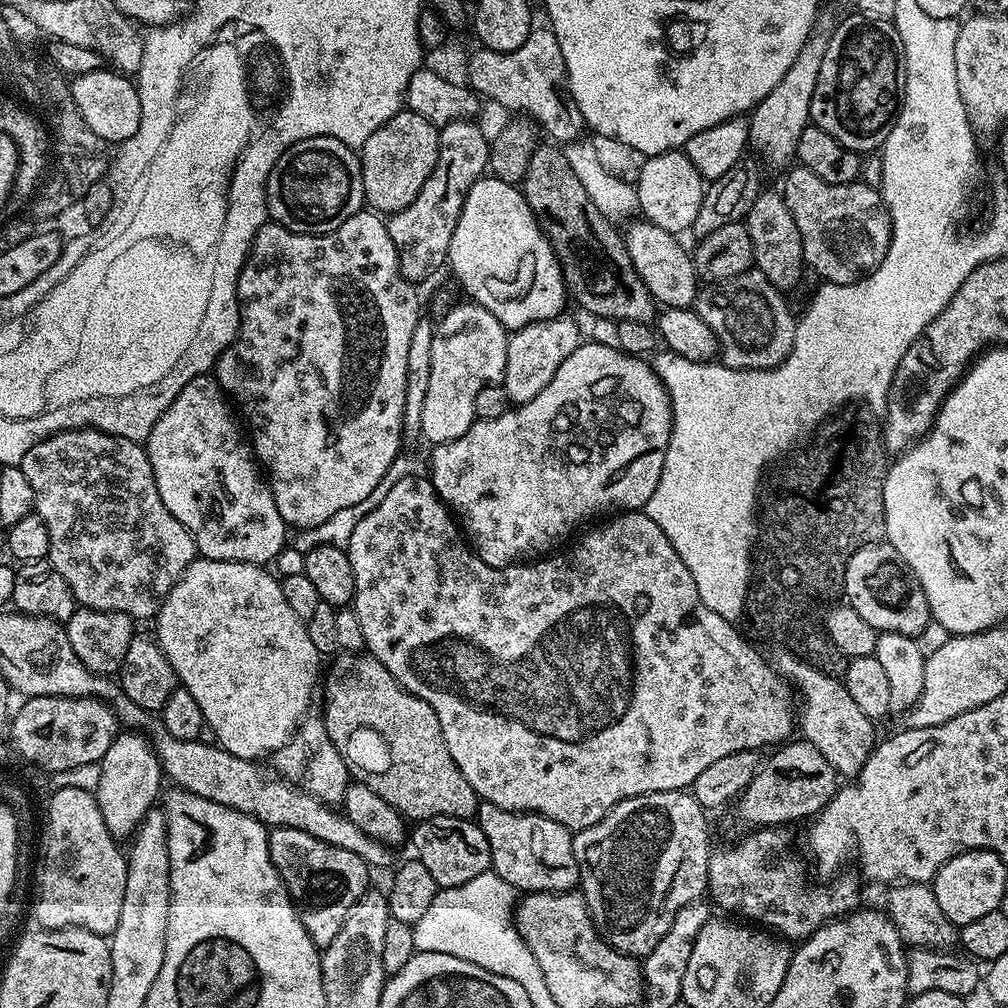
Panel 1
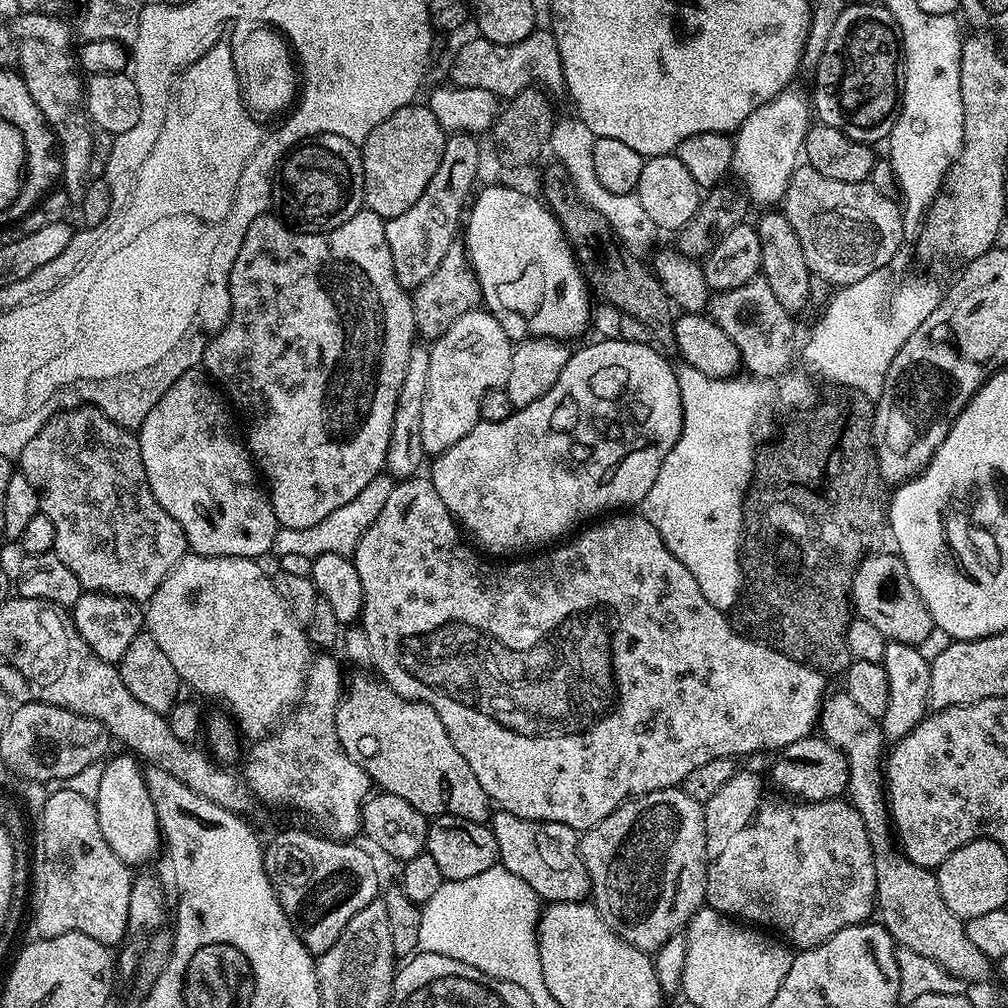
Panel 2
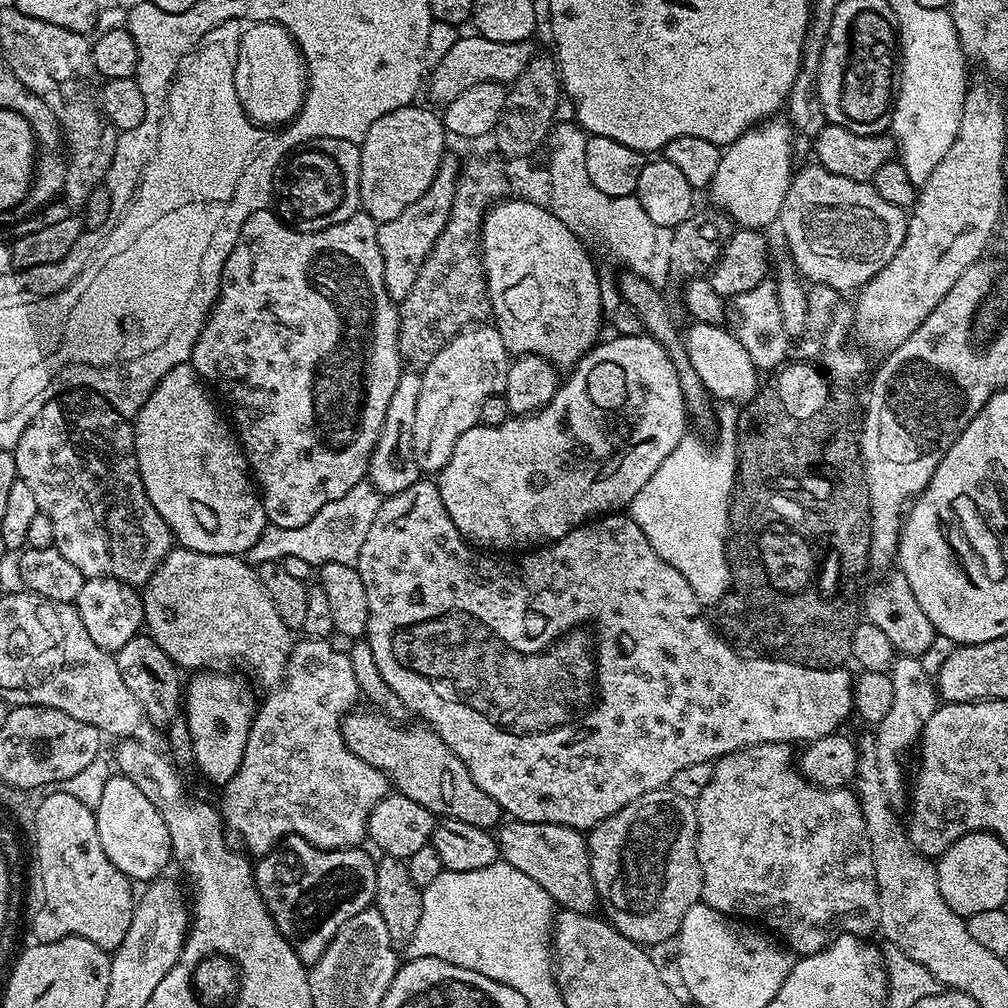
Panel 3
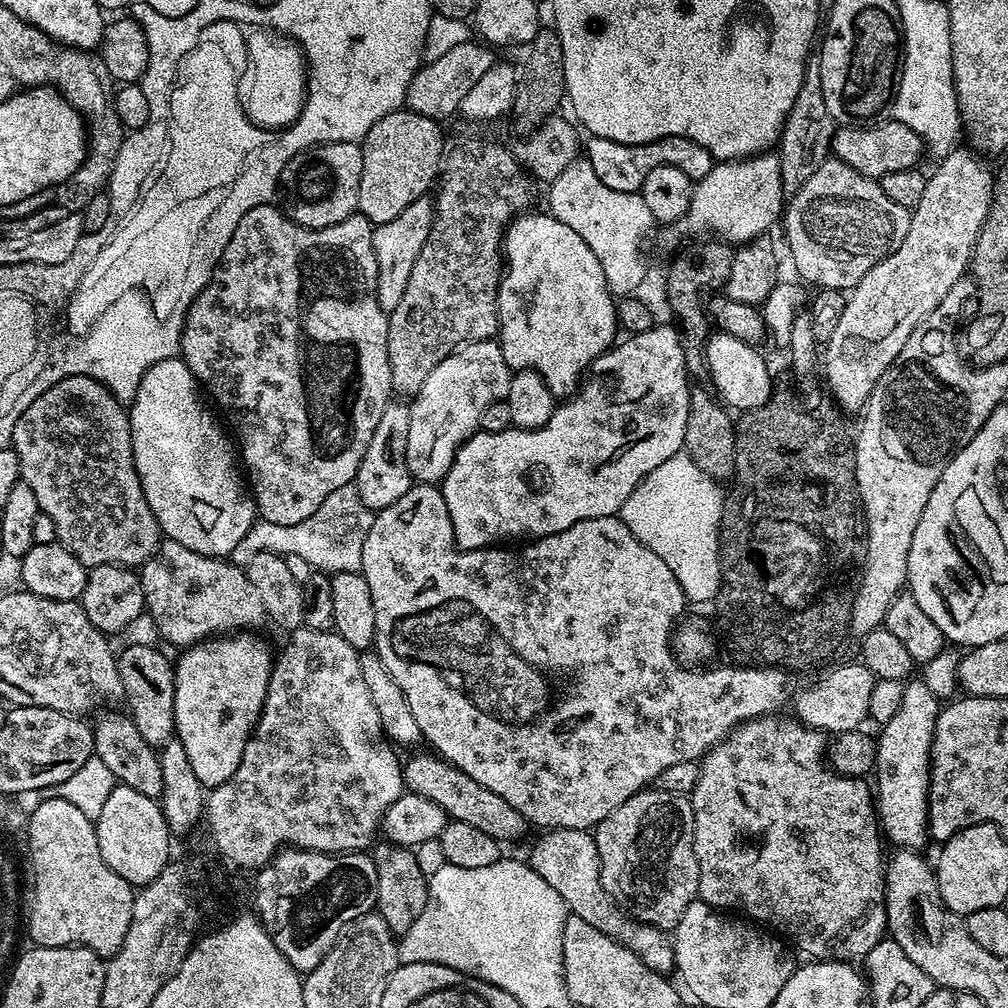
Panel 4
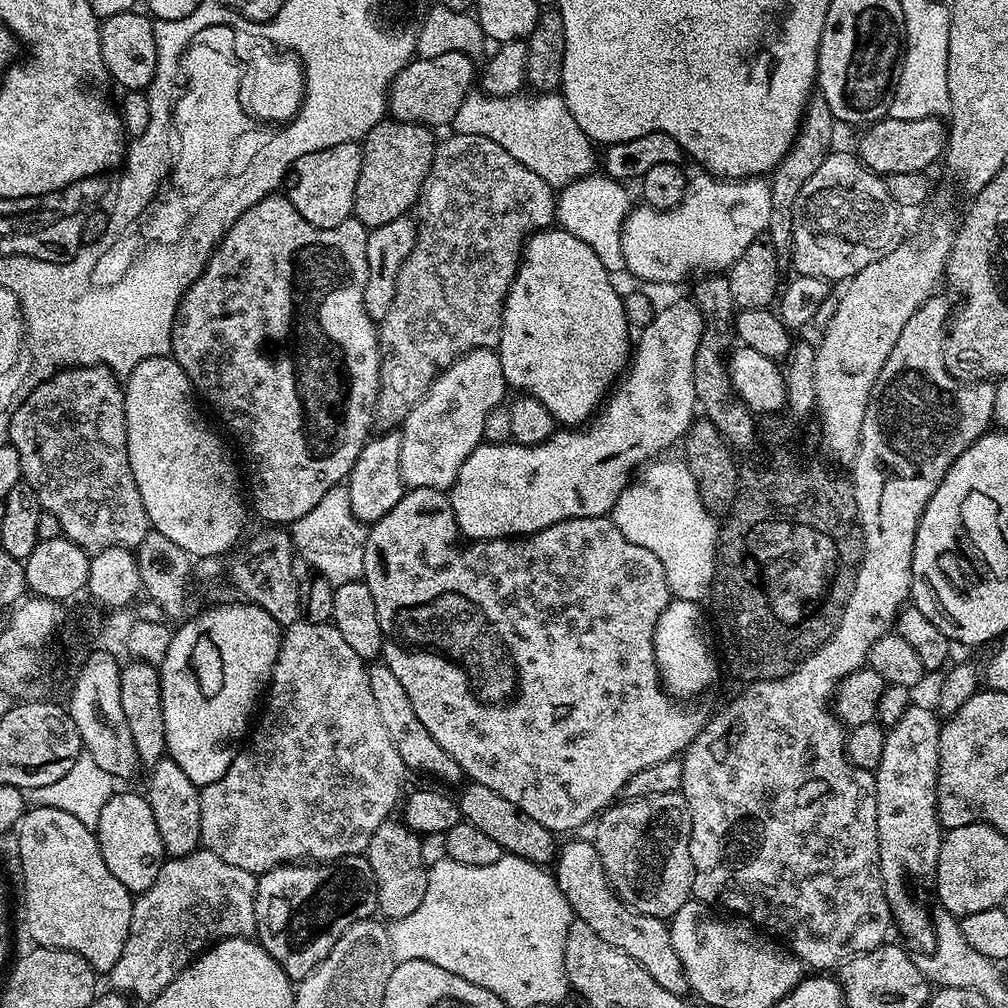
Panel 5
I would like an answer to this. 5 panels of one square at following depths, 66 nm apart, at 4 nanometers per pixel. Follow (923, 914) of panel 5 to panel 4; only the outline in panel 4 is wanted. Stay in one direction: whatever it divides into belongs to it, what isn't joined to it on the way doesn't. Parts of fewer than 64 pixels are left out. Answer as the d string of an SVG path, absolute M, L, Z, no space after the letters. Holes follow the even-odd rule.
M916 679L905 683L900 707L893 718L879 729L880 736L875 737L874 803L887 843L889 840L892 846L920 850L930 840L928 783L932 773L932 735L942 704L936 701L930 685Z

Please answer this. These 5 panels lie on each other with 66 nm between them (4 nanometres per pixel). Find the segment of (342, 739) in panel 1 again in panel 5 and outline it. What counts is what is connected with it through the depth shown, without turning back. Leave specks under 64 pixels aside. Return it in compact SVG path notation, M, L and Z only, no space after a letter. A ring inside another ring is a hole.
M468 782L460 790L458 803L463 823L478 826L478 830L494 838L494 842L498 842L498 846L502 846L507 855L533 860L541 866L551 865L555 861L558 840L554 833L542 826L542 822L530 818L530 814L522 814L514 802L506 802L502 794L494 794L494 790L489 790L487 786Z

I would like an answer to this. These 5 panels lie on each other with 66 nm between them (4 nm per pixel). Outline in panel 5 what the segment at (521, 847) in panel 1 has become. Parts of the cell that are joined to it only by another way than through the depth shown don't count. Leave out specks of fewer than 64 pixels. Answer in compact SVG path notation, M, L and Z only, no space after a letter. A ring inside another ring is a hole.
M591 839L561 843L554 861L554 875L556 885L570 902L575 919L586 922L586 926L590 926L590 930L594 930L602 942L610 942L610 946L622 950L622 954L630 954L630 958L634 958L634 962L638 962L638 966L642 966L642 970L646 970L646 974L650 974L650 978L654 978L662 990L670 990L670 994L681 998L689 995L682 958L678 958L678 950L674 950L672 945L671 927L663 920L634 911L616 895L608 883L602 858Z

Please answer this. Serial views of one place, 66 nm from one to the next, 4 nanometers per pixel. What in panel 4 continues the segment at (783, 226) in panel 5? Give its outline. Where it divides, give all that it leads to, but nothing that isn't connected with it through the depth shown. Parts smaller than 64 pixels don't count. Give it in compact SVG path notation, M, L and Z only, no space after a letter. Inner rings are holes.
M816 54L809 55L802 86L798 86L794 106L790 106L790 114L786 118L778 141L778 166L782 174L785 195L791 196L798 191L806 179L818 170L818 166L822 166L825 160L829 159L837 127L836 119L826 106L826 97L822 95L820 57Z

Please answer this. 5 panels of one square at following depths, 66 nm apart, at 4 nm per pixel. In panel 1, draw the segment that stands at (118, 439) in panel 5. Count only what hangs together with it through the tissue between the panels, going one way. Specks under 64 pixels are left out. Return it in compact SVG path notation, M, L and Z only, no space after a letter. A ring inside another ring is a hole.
M65 428L62 432L45 436L42 442L38 442L38 446L30 446L30 450L26 450L18 467L22 470L22 474L26 474L26 479L34 489L34 502L36 503L34 511L40 515L42 522L46 522L46 530L50 530L50 550L47 561L54 566L54 570L58 570L58 574L62 574L62 578L66 578L66 586L70 586L77 605L94 610L121 612L132 617L136 622L151 621L162 606L166 594L170 594L172 587L180 581L181 574L191 566L193 560L197 559L198 553L190 530L186 530L186 526L182 526L182 522L178 522L178 518L174 518L174 514L166 510L166 502L162 502L158 494L158 482L150 466L147 447L130 438L118 438L114 434L106 434L96 428Z

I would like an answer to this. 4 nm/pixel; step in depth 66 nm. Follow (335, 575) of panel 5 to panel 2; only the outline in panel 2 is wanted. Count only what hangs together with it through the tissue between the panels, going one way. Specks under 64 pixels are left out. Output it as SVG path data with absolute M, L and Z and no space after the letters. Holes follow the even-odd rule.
M381 474L370 482L366 482L360 494L355 495L346 506L338 506L332 514L326 514L322 522L314 522L314 526L305 528L277 527L276 537L272 543L272 552L277 557L284 554L304 554L308 557L321 556L322 554L342 554L352 556L355 553L362 534L378 518L382 506L386 506L386 498L390 498L390 490L394 487L393 477Z

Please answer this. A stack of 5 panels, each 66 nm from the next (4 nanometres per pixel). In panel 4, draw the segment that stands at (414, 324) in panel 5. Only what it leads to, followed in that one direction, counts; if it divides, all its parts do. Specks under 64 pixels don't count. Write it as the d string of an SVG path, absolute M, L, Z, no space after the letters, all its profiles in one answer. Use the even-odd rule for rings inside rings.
M468 140L451 152L452 149L443 157L438 187L434 192L436 217L432 223L432 233L426 238L426 246L422 246L422 254L418 254L414 262L414 270L410 270L410 282L406 282L402 302L398 302L398 306L388 313L392 386L404 398L415 396L422 382L426 382L430 370L434 370L442 358L455 352L461 344L490 340L499 333L500 315L496 299L502 275L504 233L517 216L533 207L533 181L511 151L507 152L492 140Z

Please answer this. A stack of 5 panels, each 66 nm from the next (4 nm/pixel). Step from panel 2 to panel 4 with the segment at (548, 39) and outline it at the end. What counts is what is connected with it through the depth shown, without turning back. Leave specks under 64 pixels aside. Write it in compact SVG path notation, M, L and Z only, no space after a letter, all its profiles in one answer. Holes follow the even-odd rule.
M475 43L456 44L453 48L446 49L441 56L434 57L432 61L429 59L421 63L417 72L412 75L408 87L407 111L417 112L437 122L444 122L447 116L455 117L460 111L462 98L470 94L474 82L478 82L478 78L482 78L482 74L486 74L486 70L490 70L494 63L493 49L487 43Z

